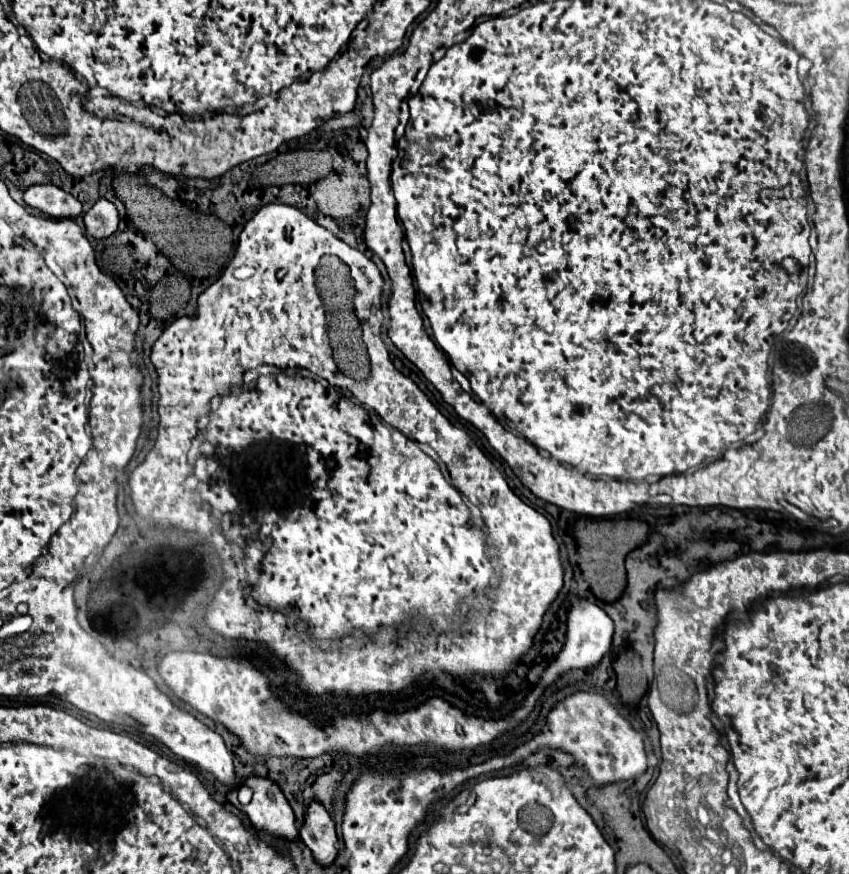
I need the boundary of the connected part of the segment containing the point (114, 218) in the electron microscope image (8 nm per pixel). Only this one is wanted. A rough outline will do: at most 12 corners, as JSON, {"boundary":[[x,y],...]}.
{"boundary":[[100,198],[86,214],[86,234],[108,238],[120,216],[112,202]]}

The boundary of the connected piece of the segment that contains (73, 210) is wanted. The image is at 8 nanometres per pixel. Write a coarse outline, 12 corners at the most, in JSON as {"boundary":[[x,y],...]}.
{"boundary":[[36,184],[24,202],[50,218],[76,218],[82,204],[54,184]]}

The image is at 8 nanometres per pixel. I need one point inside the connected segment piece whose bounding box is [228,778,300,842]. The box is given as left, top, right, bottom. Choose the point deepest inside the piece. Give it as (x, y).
(268, 810)

